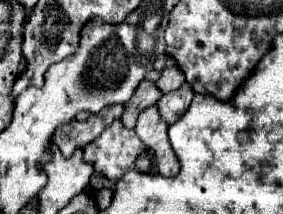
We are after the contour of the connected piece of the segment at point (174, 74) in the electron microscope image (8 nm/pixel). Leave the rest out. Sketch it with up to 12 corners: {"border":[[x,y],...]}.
{"border":[[177,67],[163,69],[157,89],[171,93],[185,83]]}

